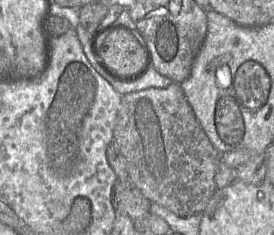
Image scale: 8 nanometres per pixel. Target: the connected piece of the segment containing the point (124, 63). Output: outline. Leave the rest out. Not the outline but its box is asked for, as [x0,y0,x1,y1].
[97,29,148,77]

